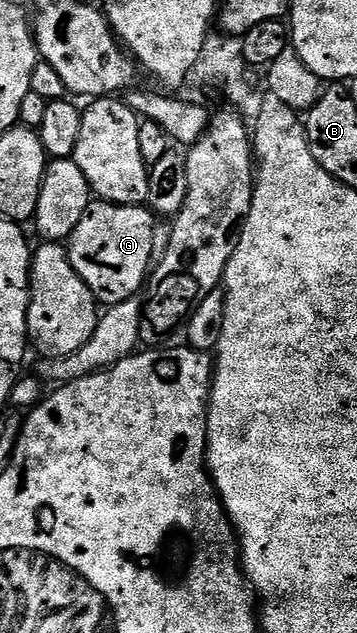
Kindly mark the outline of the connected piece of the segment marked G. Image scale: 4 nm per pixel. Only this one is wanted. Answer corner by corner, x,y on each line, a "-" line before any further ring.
101,200
91,201
80,224
76,224
70,234
68,253
72,268
76,268
99,303
107,307
115,306
118,302
135,297
147,285
156,258
155,225
155,215
145,205
117,206

